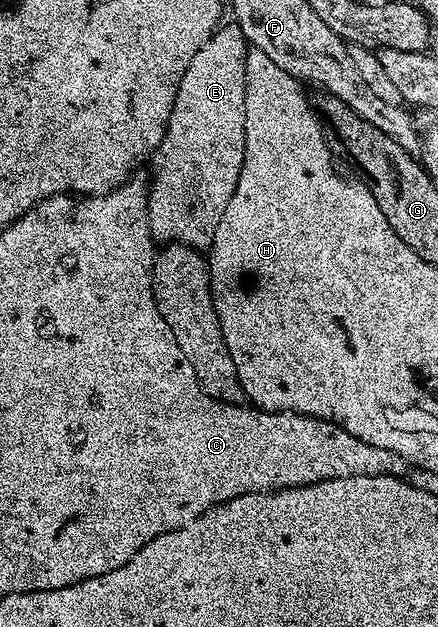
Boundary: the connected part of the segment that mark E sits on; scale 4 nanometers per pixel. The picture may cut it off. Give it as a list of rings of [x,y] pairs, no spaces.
[[[235,24],[219,25],[180,80],[166,135],[152,155],[150,199],[144,206],[145,225],[155,243],[179,242],[205,251],[216,236],[216,224],[236,192],[246,143],[246,77],[244,64],[248,43]]]

